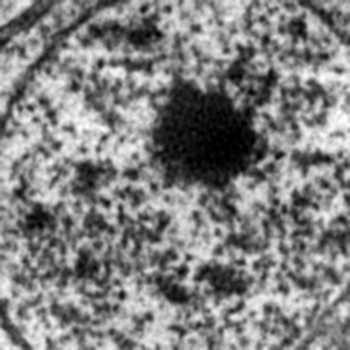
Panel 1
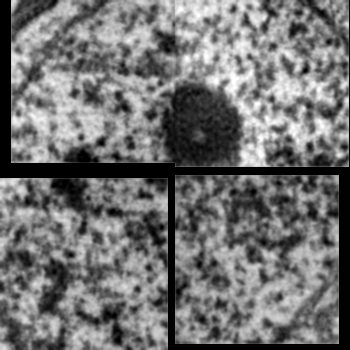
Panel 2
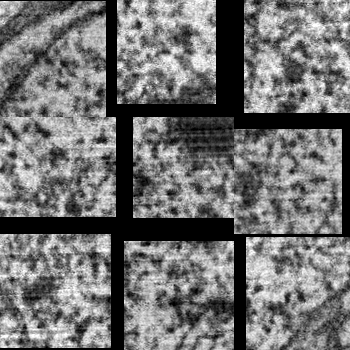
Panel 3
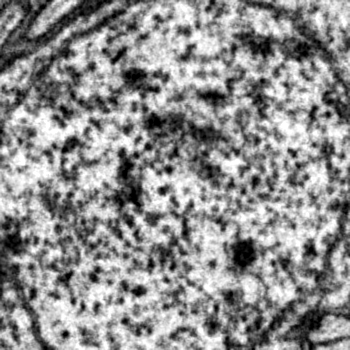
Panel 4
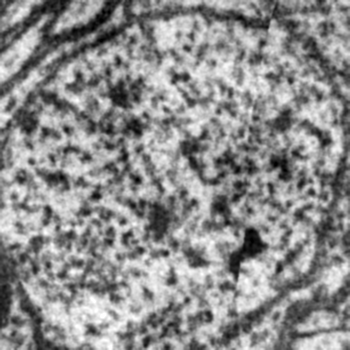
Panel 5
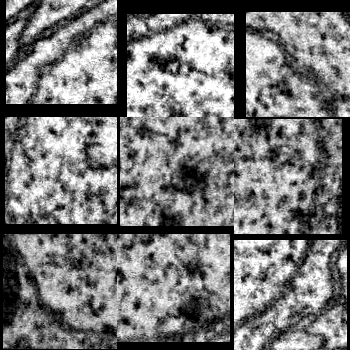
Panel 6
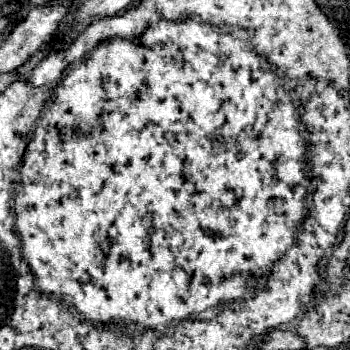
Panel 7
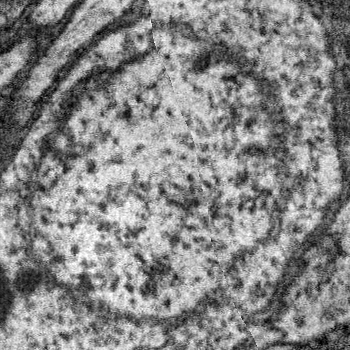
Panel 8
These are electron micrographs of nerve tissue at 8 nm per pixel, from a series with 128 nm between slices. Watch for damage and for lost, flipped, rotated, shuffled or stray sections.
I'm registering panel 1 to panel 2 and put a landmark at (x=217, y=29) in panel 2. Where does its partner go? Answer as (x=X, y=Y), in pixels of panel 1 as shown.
(x=219, y=37)

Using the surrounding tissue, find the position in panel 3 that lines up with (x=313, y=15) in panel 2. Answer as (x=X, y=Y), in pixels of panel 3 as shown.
(x=325, y=19)

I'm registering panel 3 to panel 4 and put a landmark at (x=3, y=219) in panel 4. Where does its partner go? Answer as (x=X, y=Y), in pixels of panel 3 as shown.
(x=1, y=202)

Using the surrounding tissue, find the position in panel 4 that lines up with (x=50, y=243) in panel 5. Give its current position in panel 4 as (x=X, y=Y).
(x=51, y=233)

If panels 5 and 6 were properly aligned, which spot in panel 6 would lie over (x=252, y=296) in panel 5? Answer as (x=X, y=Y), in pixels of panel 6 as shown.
(x=248, y=312)

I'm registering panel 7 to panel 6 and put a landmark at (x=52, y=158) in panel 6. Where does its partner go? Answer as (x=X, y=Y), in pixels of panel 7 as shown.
(x=47, y=168)

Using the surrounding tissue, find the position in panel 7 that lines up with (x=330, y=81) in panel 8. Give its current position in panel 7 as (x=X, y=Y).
(x=332, y=92)

